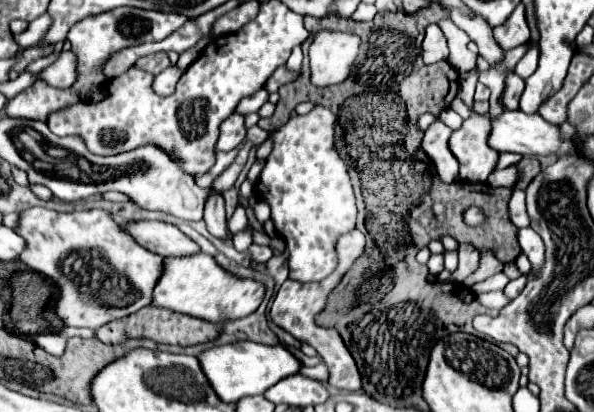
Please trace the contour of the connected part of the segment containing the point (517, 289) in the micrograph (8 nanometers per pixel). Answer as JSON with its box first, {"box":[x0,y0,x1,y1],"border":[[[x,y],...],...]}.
{"box":[505,276,527,298],"border":[[[521,276],[521,278],[517,278],[517,280],[511,280],[511,282],[507,284],[507,288],[505,288],[505,294],[507,294],[509,298],[517,298],[517,296],[523,292],[521,288],[527,284],[525,280],[527,280],[525,276]]]}

